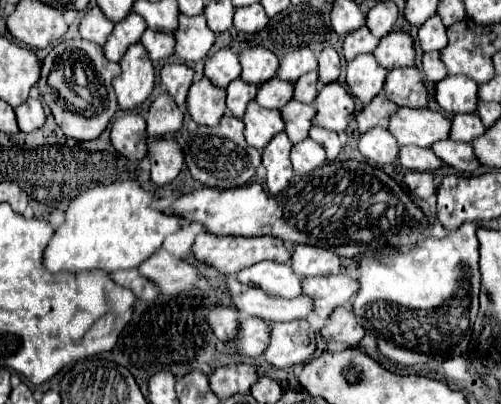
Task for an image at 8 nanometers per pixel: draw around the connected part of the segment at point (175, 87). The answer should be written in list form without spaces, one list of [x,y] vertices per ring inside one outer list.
[[[167,63],[167,65],[161,67],[159,77],[161,77],[161,83],[165,85],[167,93],[183,109],[187,91],[189,91],[191,81],[193,81],[193,69],[185,63]]]

